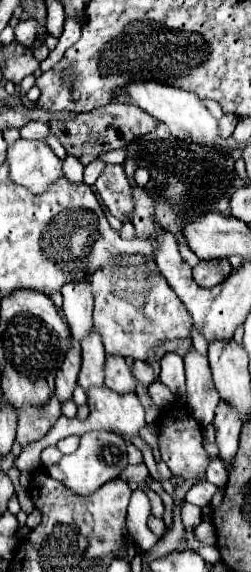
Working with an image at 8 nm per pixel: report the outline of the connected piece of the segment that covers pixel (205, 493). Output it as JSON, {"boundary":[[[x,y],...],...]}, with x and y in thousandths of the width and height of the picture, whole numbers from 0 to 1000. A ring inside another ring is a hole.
{"boundary":[[[809,841],[773,848],[737,867],[737,874],[753,879],[777,881],[797,888],[825,885],[841,871],[869,860],[865,850]]]}

